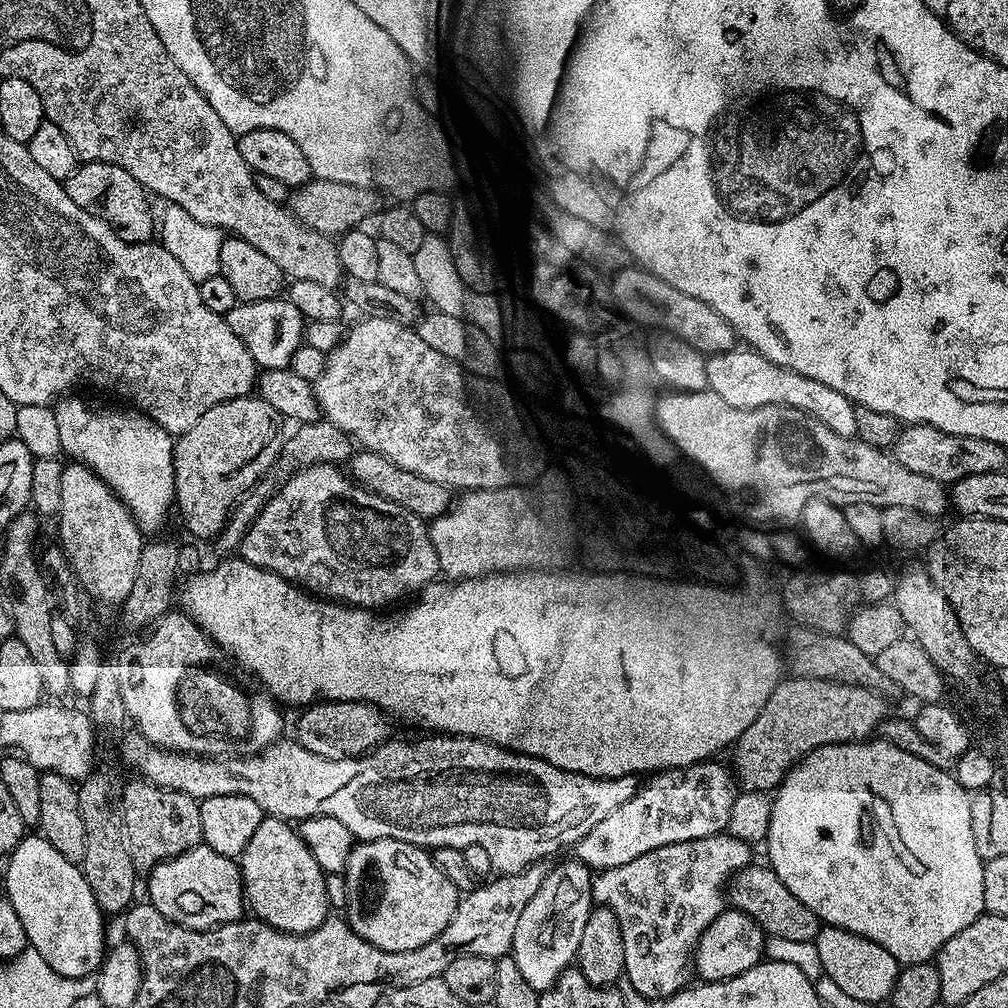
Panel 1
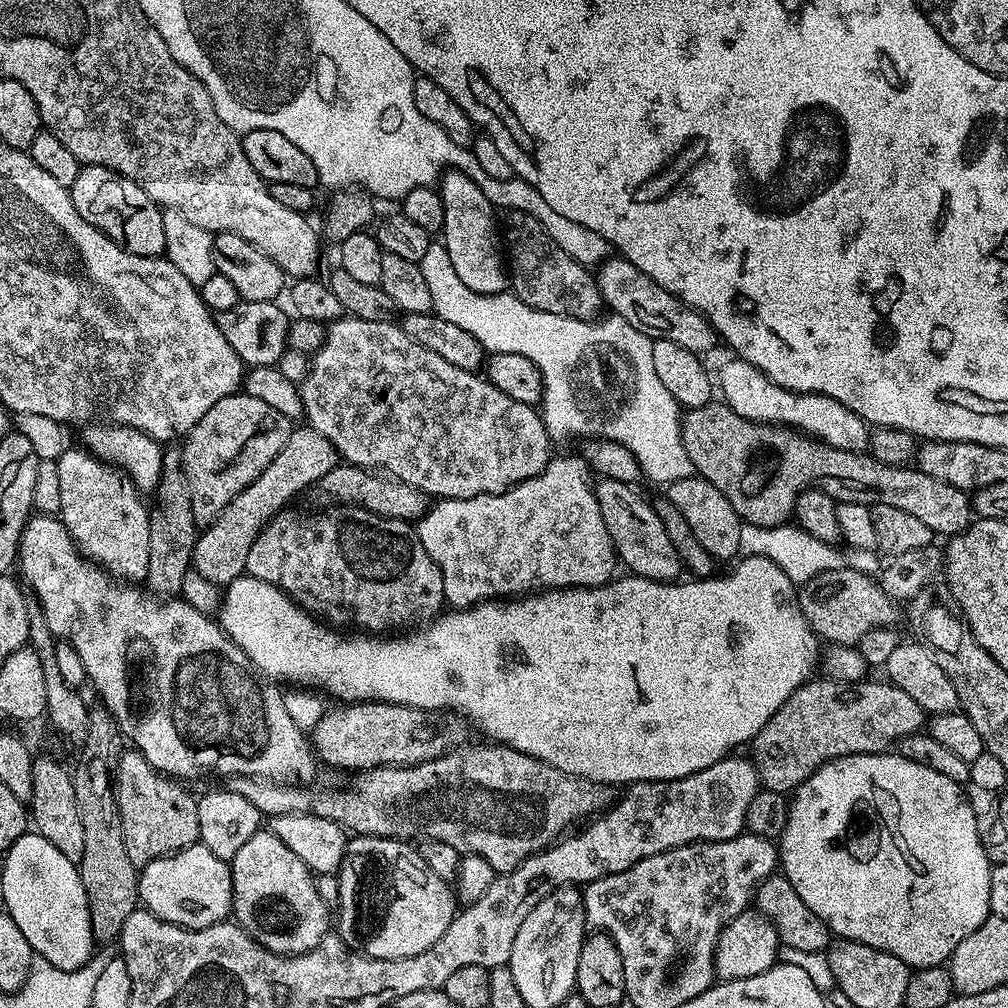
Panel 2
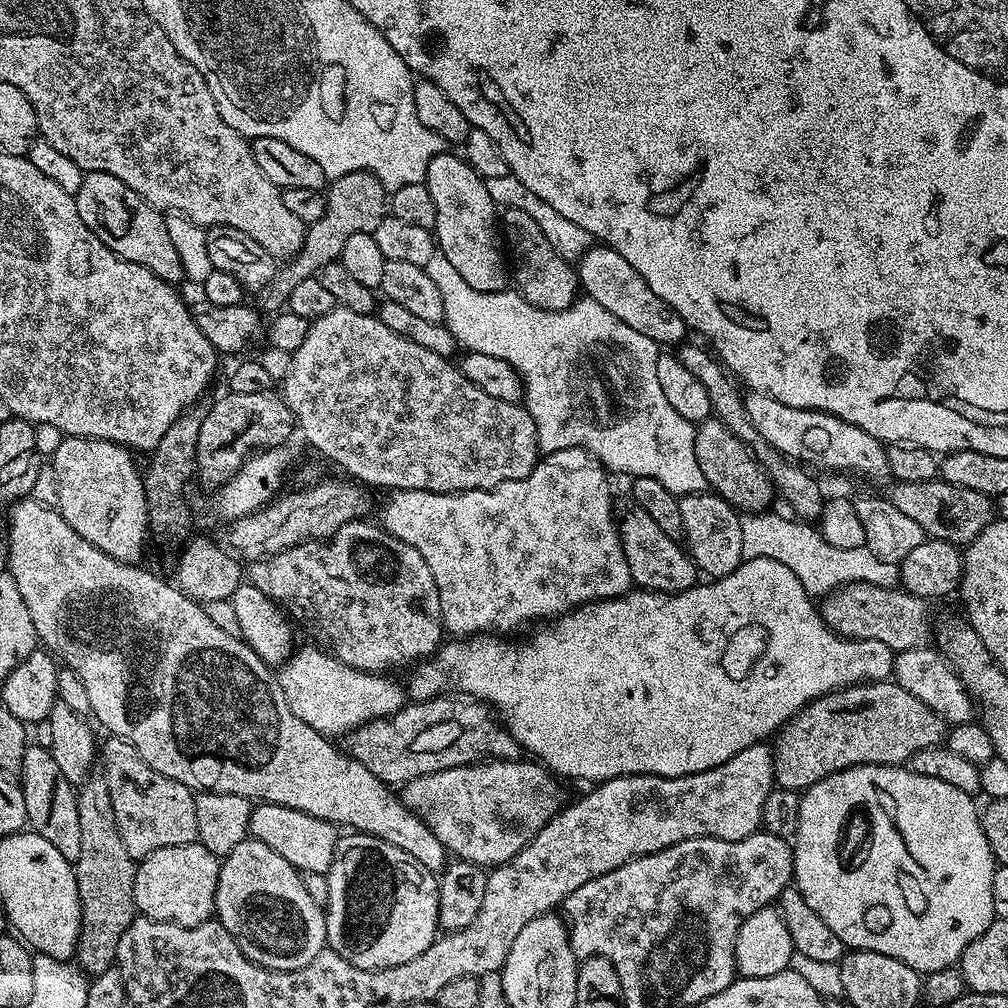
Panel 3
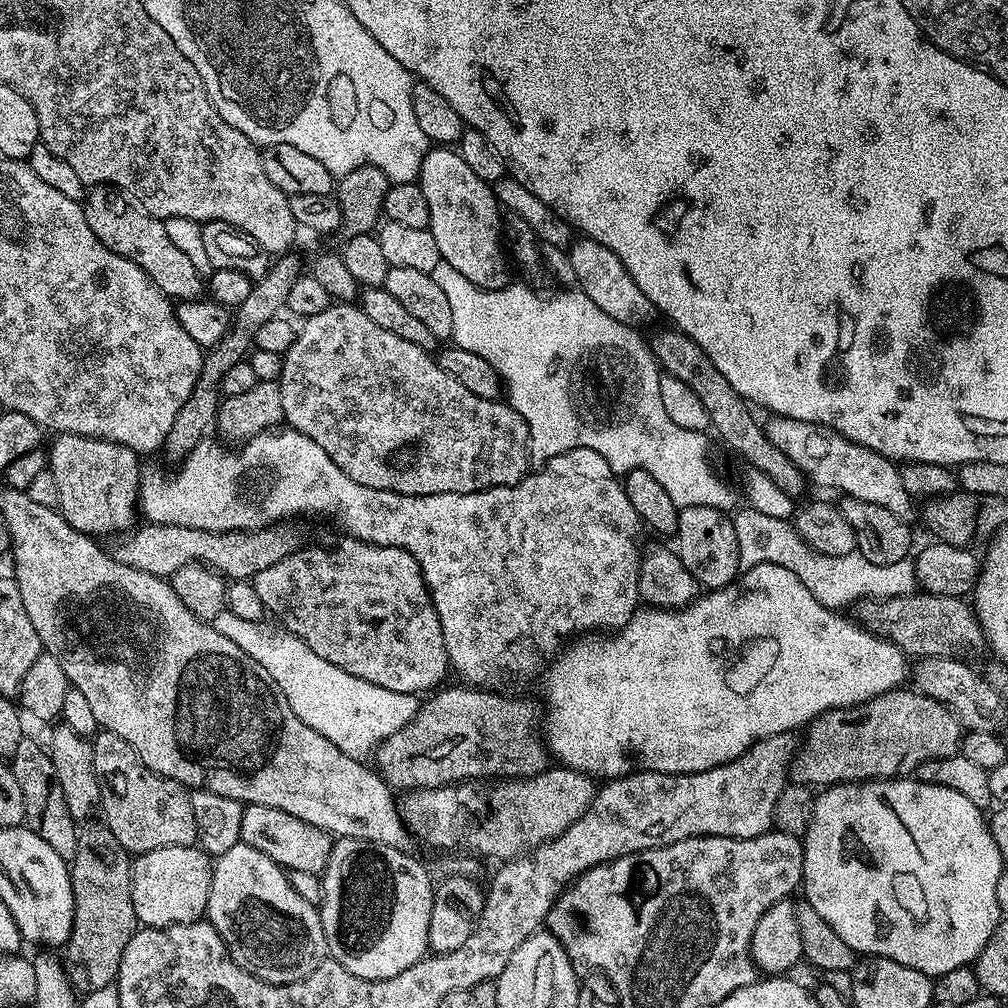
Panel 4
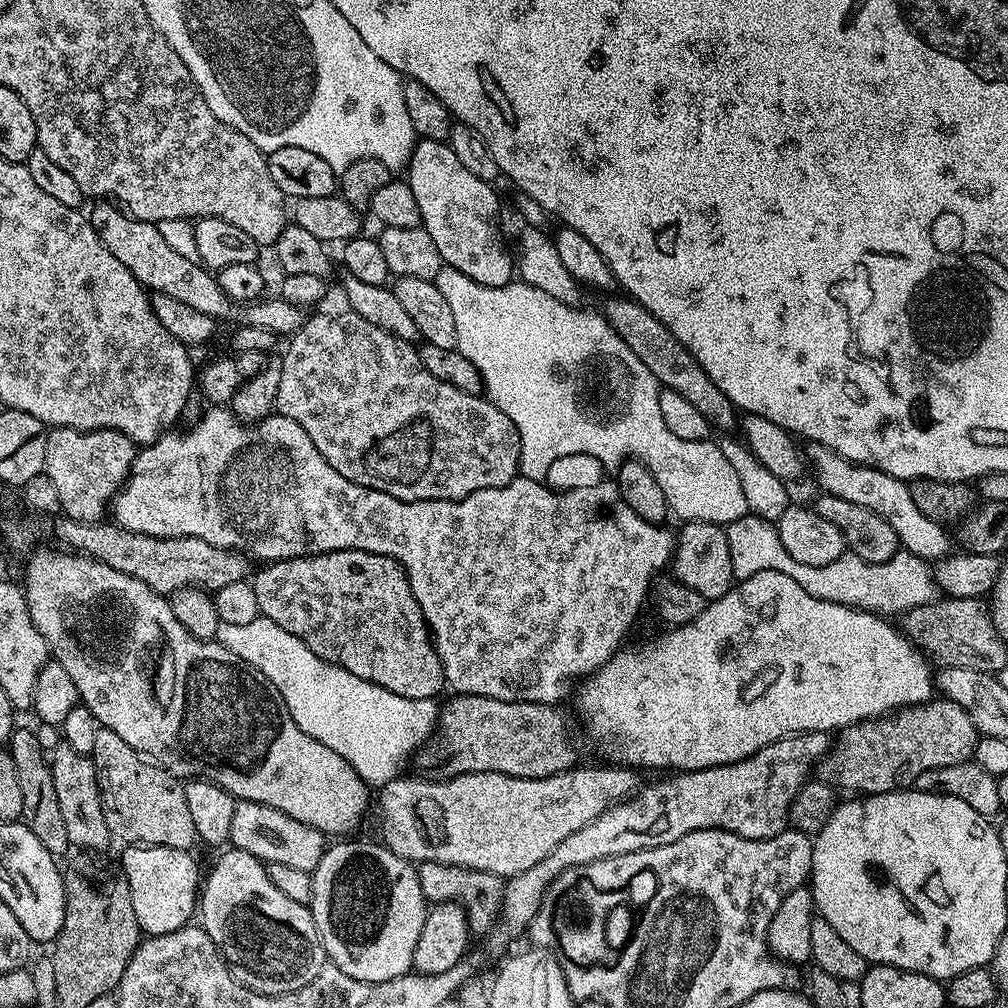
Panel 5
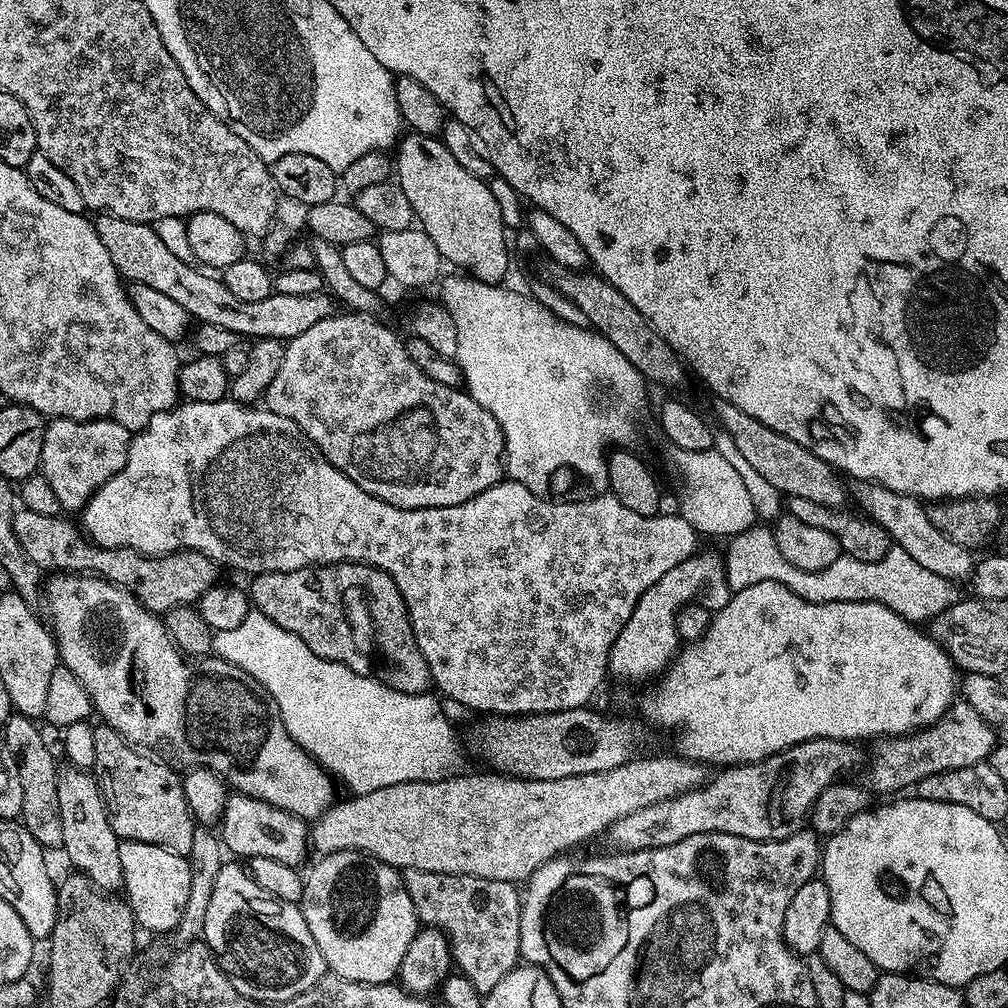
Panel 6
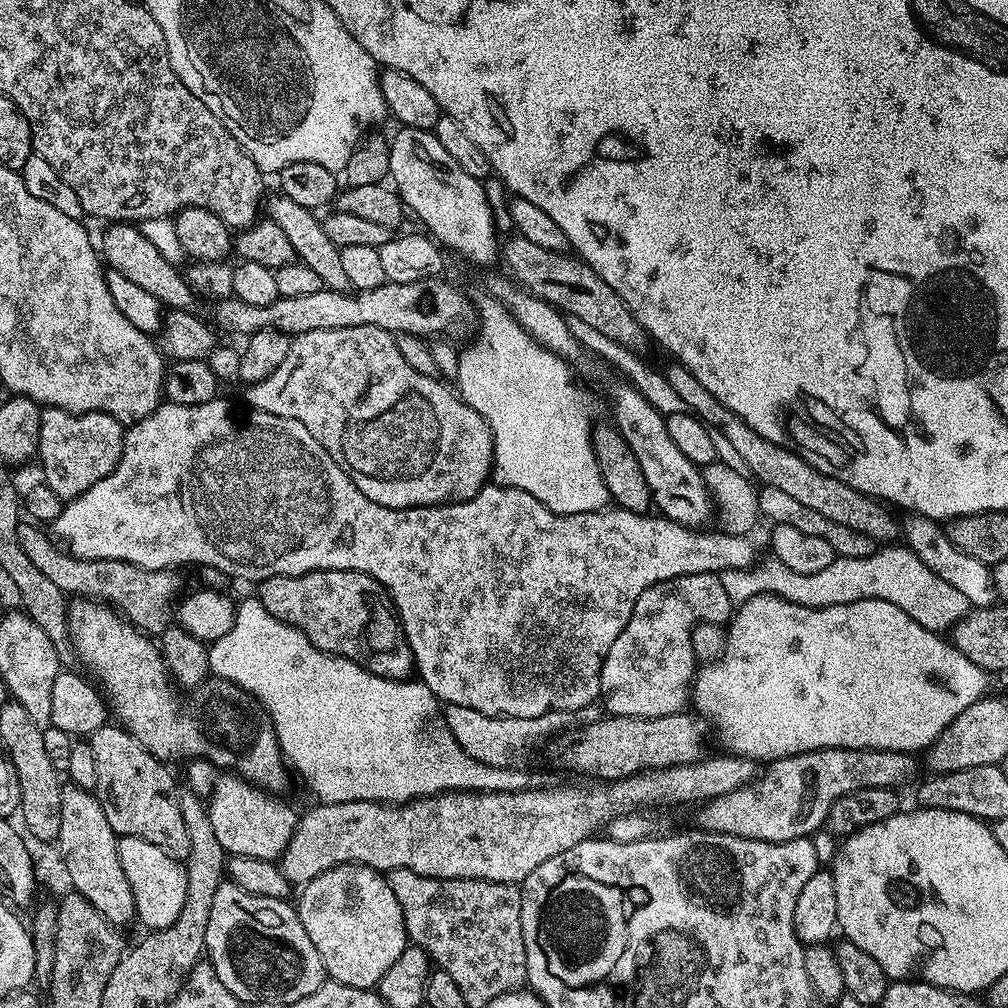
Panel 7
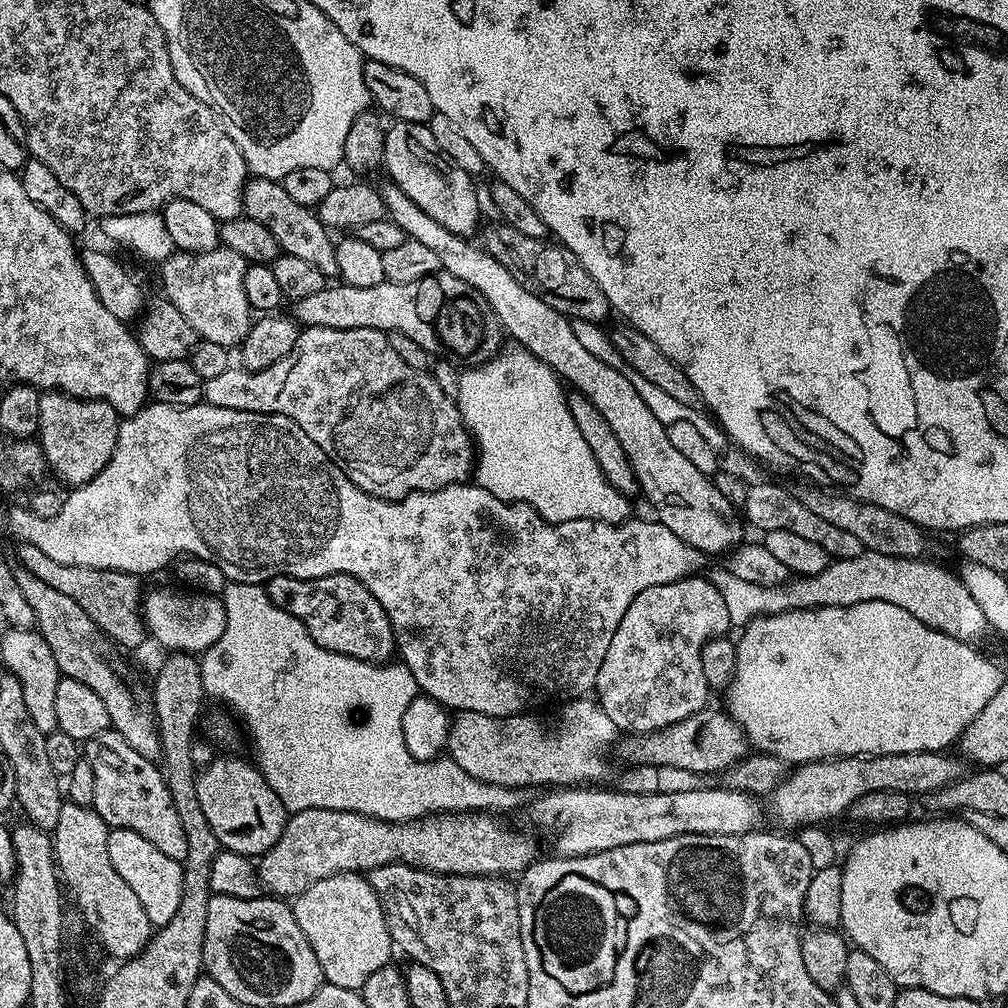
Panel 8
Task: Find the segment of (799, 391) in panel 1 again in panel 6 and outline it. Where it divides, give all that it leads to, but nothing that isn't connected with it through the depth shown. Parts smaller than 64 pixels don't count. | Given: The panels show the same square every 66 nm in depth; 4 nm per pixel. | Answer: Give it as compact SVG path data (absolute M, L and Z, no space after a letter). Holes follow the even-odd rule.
M858 480L851 485L851 495L860 503L859 508L875 524L880 524L888 531L895 547L906 550L918 566L926 566L933 574L942 574L942 578L953 582L967 581L974 567L974 556L967 548L956 545L951 538L938 530L928 517L928 508L914 496L898 494L886 486L871 480Z

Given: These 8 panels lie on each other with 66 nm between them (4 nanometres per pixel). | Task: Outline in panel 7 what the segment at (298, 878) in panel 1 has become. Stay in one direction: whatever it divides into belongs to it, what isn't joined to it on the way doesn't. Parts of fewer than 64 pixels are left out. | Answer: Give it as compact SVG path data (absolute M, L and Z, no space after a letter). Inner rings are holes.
M225 882L218 886L218 894L214 894L214 902L210 906L210 922L206 925L204 951L207 963L211 964L214 974L218 974L218 982L222 982L222 986L226 986L226 990L230 990L230 994L234 994L239 1000L250 1002L253 1006L260 1006L260 1004L287 1006L290 1002L298 1002L298 998L306 998L306 994L314 994L318 990L318 986L324 983L326 973L322 958L318 958L318 950L314 950L314 942L310 942L310 934L306 934L306 926L302 926L299 911L293 905L291 908L290 905L288 900L250 894L246 890L242 890L242 886L231 882Z

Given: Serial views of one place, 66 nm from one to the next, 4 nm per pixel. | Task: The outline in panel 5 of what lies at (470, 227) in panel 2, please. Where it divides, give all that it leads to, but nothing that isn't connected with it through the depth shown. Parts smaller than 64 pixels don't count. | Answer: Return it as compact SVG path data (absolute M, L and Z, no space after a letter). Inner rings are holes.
M420 138L408 160L406 183L414 190L421 225L434 238L434 246L438 246L447 267L462 270L466 278L478 282L484 290L513 283L514 260L508 257L500 233L500 200L489 181L474 178L445 141Z

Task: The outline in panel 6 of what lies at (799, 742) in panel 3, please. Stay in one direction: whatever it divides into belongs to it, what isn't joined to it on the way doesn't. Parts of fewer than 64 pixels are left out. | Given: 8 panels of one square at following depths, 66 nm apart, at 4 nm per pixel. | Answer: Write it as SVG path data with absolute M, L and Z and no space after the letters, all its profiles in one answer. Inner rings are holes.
M960 698L946 709L942 718L938 718L927 728L918 728L907 736L885 736L877 739L871 745L872 757L869 760L867 757L866 760L866 784L873 793L900 794L903 793L900 792L903 788L911 789L922 778L930 778L930 774L942 774L942 770L962 770L962 766L985 763L997 743L996 729L987 724L982 714L974 710L974 706Z

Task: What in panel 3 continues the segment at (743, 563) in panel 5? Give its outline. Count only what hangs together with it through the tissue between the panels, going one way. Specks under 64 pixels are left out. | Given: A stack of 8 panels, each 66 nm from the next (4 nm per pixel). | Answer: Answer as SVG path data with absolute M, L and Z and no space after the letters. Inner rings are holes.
M772 510L741 515L740 521L744 559L774 558L774 562L782 562L782 566L788 567L798 582L802 582L809 597L823 598L843 584L873 584L891 588L897 583L897 565L882 562L882 558L878 558L867 546L854 550L830 546L830 542L823 540L811 523L780 518Z

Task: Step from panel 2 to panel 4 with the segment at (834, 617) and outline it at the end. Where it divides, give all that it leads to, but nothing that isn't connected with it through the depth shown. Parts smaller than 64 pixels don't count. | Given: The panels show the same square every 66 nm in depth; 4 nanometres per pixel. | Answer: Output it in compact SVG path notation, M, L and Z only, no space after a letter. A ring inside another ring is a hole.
M917 590L910 596L895 596L885 600L862 600L855 605L855 619L861 628L889 640L899 652L908 658L921 656L954 656L957 658L972 658L975 652L985 651L986 641L984 631L978 622L975 611L967 599L959 596L939 596L923 590Z

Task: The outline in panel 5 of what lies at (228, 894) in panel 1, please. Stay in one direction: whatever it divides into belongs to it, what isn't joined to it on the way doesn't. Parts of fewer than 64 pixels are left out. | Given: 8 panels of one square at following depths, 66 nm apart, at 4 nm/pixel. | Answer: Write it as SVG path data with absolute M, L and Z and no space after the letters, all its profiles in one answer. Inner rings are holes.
M128 846L124 852L122 879L128 884L130 902L141 933L145 937L170 934L185 927L197 915L202 887L202 868L196 865L191 851L182 848Z

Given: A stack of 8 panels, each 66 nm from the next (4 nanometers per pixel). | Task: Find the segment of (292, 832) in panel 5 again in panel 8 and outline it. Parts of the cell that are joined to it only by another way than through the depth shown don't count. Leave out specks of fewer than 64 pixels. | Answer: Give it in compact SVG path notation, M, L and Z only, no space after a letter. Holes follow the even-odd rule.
M223 756L197 771L198 802L221 849L249 858L259 858L266 850L270 850L270 846L274 846L274 842L278 842L278 838L282 838L282 830L290 813L282 806L278 794L270 790L270 782L266 782L255 763L247 764L232 756Z

